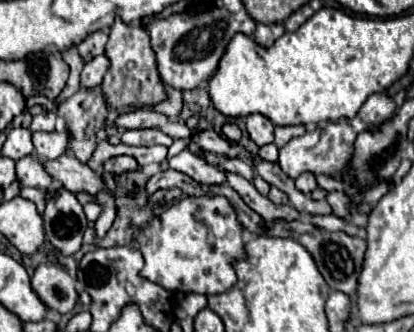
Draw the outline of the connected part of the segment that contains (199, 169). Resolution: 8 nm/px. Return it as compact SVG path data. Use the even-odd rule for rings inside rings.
M183 150L181 154L169 158L169 168L183 172L201 184L223 184L225 182L225 174L219 168L207 164L203 158L199 158L191 150Z

